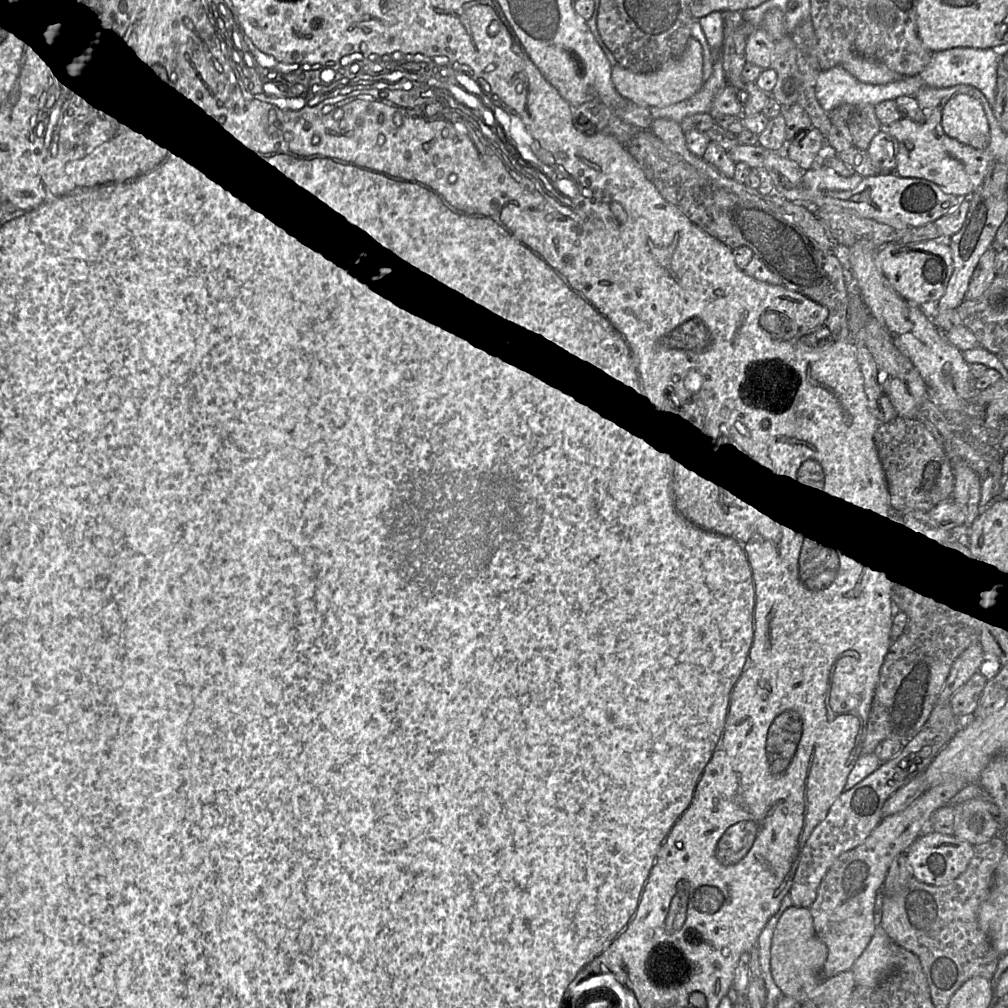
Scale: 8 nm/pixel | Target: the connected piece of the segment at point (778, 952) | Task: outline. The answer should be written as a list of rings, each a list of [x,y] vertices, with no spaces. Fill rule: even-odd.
[[[794,906],[785,910],[773,933],[770,958],[772,977],[782,994],[805,1002],[824,980],[821,970],[827,955],[826,945],[816,935],[810,910]]]

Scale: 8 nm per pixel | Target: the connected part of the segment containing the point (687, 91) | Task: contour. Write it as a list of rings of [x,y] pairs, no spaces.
[[[691,37],[683,53],[651,73],[636,73],[619,64],[612,66],[612,83],[627,101],[644,107],[666,107],[695,95],[703,86],[703,49],[700,42]]]

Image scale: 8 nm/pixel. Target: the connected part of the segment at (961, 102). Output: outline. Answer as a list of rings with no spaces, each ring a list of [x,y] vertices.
[[[954,95],[941,113],[944,133],[958,142],[984,149],[989,142],[987,120],[980,103],[969,95]]]

